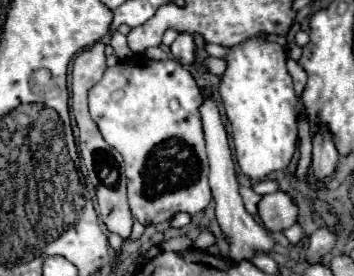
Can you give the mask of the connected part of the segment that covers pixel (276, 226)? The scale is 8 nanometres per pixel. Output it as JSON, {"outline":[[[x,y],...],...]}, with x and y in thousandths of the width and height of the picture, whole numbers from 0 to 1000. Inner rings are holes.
{"outline":[[[780,692],[768,707],[746,707],[740,728],[729,736],[729,772],[746,801],[746,822],[763,837],[797,837],[797,830],[831,815],[842,793],[836,743],[797,692]]]}

